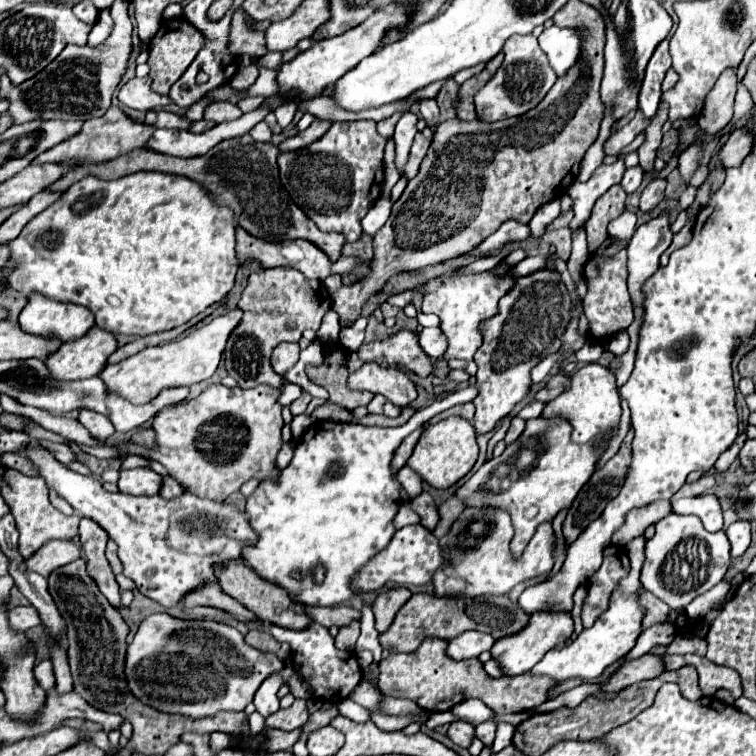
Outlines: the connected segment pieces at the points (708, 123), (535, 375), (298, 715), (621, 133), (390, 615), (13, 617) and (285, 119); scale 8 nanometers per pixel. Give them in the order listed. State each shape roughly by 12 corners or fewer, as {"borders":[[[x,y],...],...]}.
{"borders":[[[726,70],[706,96],[698,126],[714,136],[734,114],[736,72]],[[558,354],[544,358],[532,368],[534,384],[550,374],[552,366],[560,362]],[[306,700],[266,718],[278,730],[302,728],[308,720]],[[638,112],[604,142],[606,156],[618,156],[648,124]],[[396,588],[378,594],[372,606],[378,634],[390,628],[396,612],[412,596]],[[32,606],[8,610],[14,630],[22,632],[40,624]],[[284,102],[274,110],[280,128],[292,122],[298,102]]]}

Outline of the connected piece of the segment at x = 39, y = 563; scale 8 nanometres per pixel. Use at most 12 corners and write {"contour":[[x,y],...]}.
{"contour":[[50,540],[26,562],[48,578],[80,558],[72,540]]}

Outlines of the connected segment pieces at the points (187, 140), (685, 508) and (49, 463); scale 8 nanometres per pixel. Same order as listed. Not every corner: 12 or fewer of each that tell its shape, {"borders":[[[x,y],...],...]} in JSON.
{"borders":[[[262,104],[238,120],[202,134],[158,128],[144,148],[194,158],[234,136],[244,136],[272,108]],[[716,496],[670,500],[672,512],[695,514],[708,532],[722,530]],[[22,452],[164,608],[258,542],[234,504],[106,492]]]}

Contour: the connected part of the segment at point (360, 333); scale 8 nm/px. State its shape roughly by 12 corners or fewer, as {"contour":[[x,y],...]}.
{"contour":[[369,317],[342,329],[339,342],[348,352],[363,344]]}

